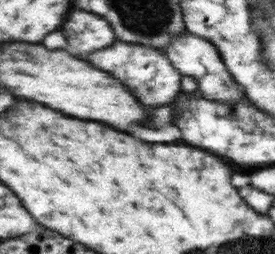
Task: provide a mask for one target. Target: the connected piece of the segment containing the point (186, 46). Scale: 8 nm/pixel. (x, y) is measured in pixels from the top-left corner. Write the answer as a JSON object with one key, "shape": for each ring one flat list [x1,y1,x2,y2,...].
{"shape":[[185,32,183,36,173,38,171,46,167,46,164,52,177,70,180,70,184,76,193,76,199,82,199,92,203,97,219,100,225,104,239,104,247,97,242,86,229,72,225,61,223,61,222,53,211,41,191,34,191,32]]}

